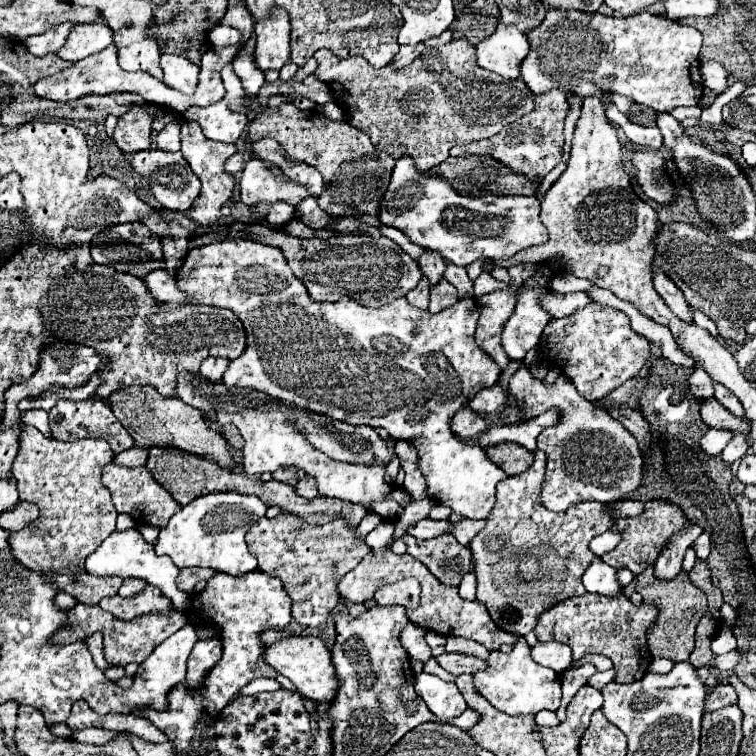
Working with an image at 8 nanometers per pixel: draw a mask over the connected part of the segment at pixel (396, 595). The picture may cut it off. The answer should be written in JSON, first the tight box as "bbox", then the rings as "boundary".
{"bbox":[375,578,421,608],"boundary":[[[415,578],[385,584],[375,592],[377,604],[401,604],[403,608],[417,608],[421,598],[421,590]]]}

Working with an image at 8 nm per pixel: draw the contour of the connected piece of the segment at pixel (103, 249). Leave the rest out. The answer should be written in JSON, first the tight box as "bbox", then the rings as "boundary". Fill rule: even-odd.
{"bbox":[91,222,163,278],"boundary":[[[131,222],[131,224],[117,224],[101,230],[93,240],[91,240],[91,256],[97,264],[107,264],[113,266],[119,272],[133,274],[137,278],[143,278],[151,270],[163,268],[163,250],[161,250],[161,238],[141,222]]]}

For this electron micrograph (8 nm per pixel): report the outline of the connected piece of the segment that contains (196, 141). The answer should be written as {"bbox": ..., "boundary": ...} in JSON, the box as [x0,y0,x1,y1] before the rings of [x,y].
{"bbox":[181,122,235,234],"boundary":[[[185,122],[181,126],[181,154],[185,156],[185,160],[189,162],[191,170],[195,172],[195,176],[201,180],[201,194],[199,198],[193,202],[193,208],[187,212],[189,220],[199,228],[199,234],[205,232],[205,228],[213,228],[213,226],[223,226],[227,224],[227,220],[221,220],[221,206],[231,198],[231,192],[235,188],[235,178],[231,174],[227,174],[223,170],[225,160],[235,154],[235,146],[233,144],[223,144],[223,142],[215,142],[203,136],[201,128],[193,122]]]}

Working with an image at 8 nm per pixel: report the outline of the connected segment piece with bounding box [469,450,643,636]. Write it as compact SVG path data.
M541 450L535 452L535 462L529 470L517 476L509 476L503 482L497 484L497 500L487 516L487 524L483 530L477 532L477 536L471 540L469 548L473 552L473 570L477 578L477 602L485 604L489 610L491 620L505 632L527 636L535 630L537 616L555 602L583 596L585 588L581 586L581 574L585 572L585 566L595 558L589 550L591 538L607 532L615 518L619 516L637 516L641 514L643 502L637 500L621 500L613 506L605 506L599 502L581 502L565 512L549 512L541 506L539 490L541 482L545 480L545 454Z

